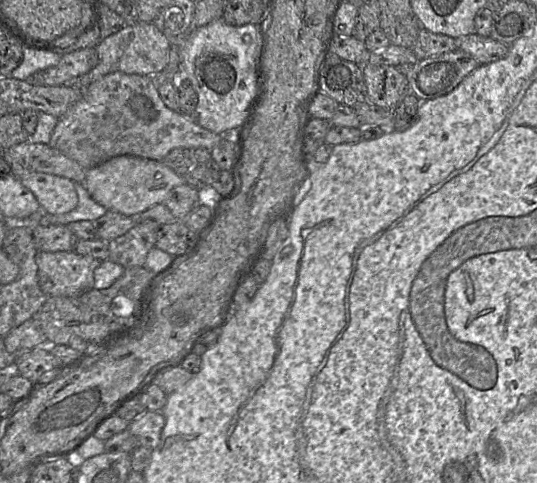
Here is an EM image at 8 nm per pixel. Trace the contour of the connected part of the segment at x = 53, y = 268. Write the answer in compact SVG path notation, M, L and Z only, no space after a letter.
M37 251L35 262L38 267L38 281L41 290L51 296L75 296L92 289L94 285L94 270L101 260L92 256L77 254L75 251L44 252Z

